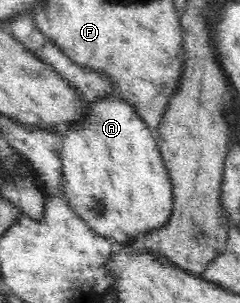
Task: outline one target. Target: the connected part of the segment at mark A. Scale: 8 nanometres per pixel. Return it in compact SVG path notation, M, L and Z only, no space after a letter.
M111 95L109 101L94 101L87 106L85 117L83 121L77 125L68 127L63 132L64 140L62 140L62 150L60 152L60 159L62 159L62 183L64 183L64 195L68 199L68 205L72 207L72 211L76 212L76 215L80 216L88 227L96 231L96 234L106 237L108 240L116 240L121 245L127 245L130 241L136 242L140 238L140 234L144 232L154 230L156 227L163 227L171 217L173 209L173 188L168 171L164 161L162 160L161 150L158 147L157 140L152 138L152 134L148 125L144 123L144 119L138 115L136 107L126 103L124 99Z

